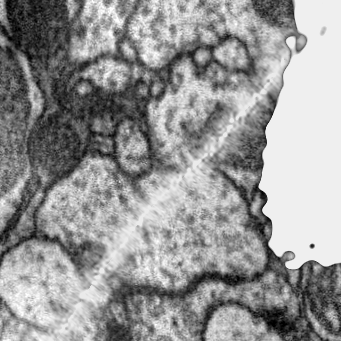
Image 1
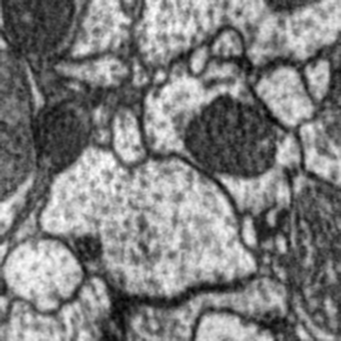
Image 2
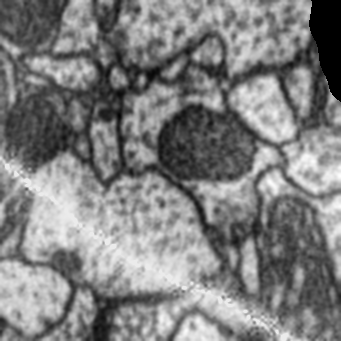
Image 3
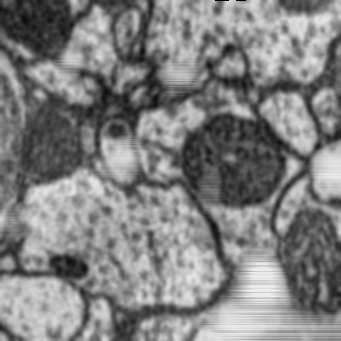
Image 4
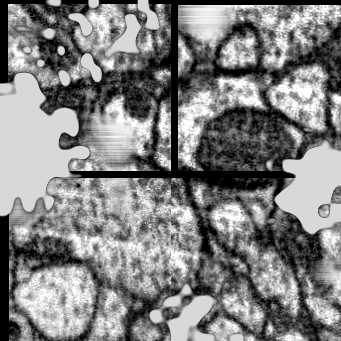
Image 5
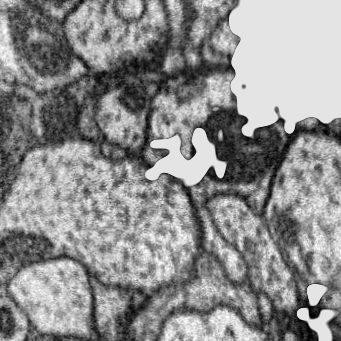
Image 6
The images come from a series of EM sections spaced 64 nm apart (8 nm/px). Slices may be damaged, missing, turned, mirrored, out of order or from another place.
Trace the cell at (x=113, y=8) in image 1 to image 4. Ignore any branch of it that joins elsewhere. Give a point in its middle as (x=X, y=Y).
(x=91, y=52)

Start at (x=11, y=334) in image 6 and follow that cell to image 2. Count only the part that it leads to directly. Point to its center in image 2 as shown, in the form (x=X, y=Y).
(x=0, y=307)

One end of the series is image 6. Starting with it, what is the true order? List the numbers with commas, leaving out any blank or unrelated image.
6, 5, 4, 3, 2, 1

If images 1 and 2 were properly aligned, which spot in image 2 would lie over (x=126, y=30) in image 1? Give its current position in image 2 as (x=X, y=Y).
(x=131, y=25)

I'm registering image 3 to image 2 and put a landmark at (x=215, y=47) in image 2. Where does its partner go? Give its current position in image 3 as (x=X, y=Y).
(x=195, y=55)

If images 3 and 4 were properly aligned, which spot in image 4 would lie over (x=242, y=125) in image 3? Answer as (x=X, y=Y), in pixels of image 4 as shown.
(x=272, y=136)

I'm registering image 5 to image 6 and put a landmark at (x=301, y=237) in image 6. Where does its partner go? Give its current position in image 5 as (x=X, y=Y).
(x=310, y=247)

